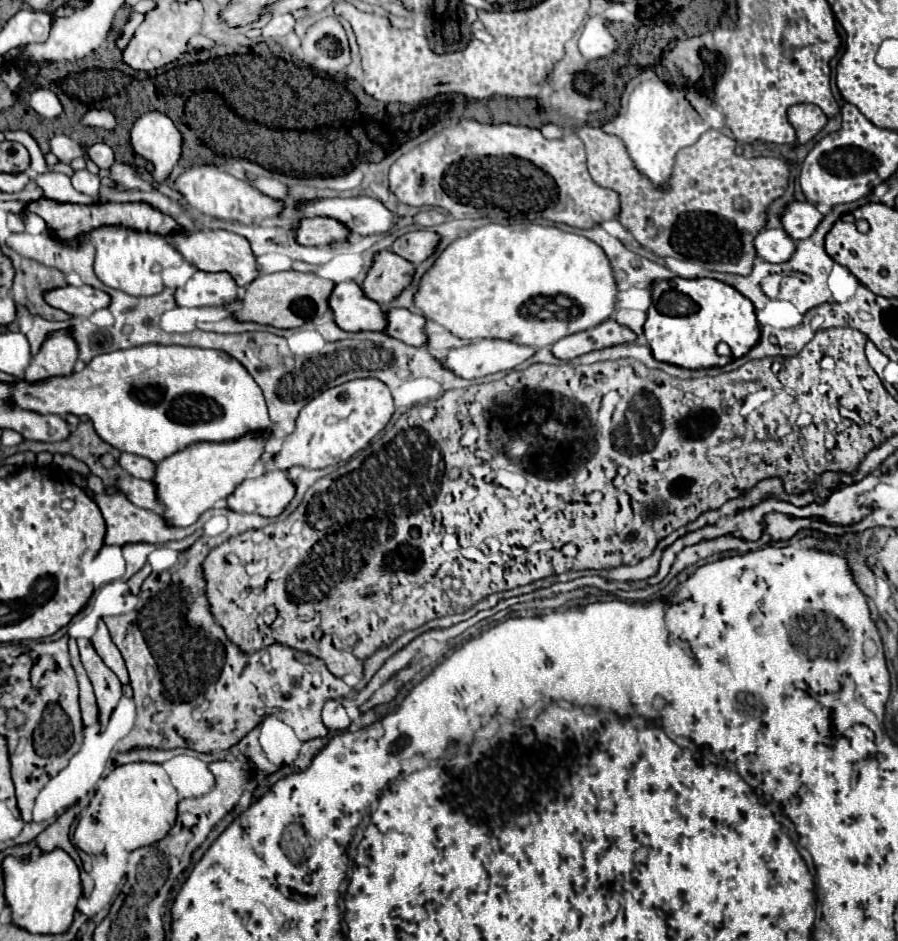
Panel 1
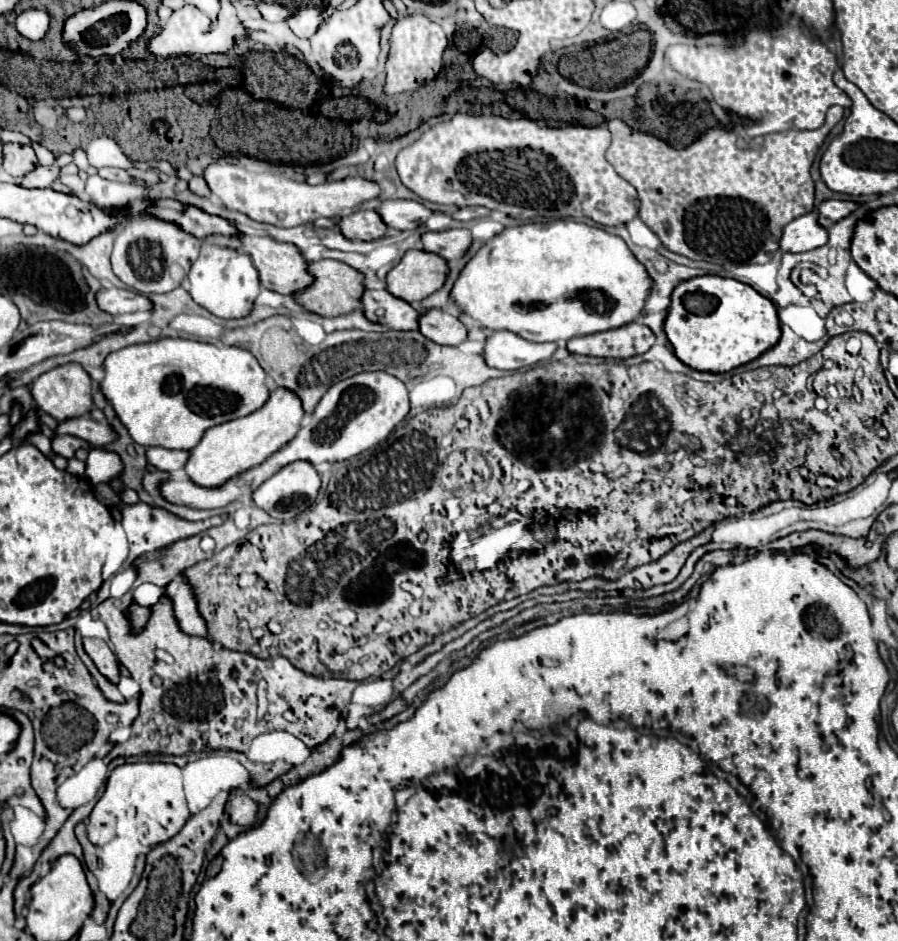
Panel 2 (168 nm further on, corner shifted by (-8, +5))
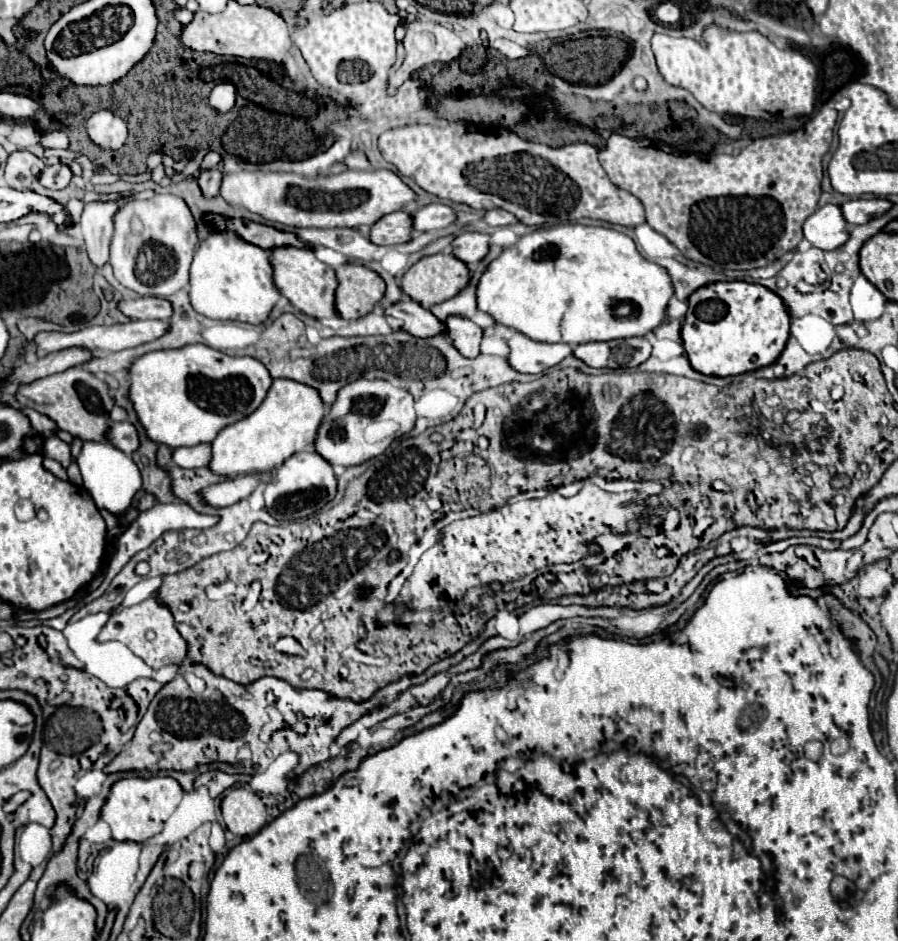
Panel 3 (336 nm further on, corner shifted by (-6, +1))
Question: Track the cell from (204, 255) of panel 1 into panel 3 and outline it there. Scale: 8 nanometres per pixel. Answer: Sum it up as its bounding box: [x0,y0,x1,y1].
[271,247,335,317]

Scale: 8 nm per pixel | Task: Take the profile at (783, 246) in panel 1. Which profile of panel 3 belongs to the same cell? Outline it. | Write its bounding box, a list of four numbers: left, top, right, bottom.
[803,205,847,249]

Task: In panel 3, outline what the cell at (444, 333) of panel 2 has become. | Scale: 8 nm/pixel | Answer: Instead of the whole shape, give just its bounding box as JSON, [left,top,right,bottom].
[443,317,483,357]

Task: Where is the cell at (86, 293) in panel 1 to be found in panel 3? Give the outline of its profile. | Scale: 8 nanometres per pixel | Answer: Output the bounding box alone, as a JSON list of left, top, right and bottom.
[119,297,171,321]

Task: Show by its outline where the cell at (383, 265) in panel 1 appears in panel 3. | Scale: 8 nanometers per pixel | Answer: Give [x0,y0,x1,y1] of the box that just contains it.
[401,253,469,307]

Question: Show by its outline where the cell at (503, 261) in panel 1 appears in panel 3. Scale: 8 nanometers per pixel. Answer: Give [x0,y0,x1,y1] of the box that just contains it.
[477,223,673,345]

